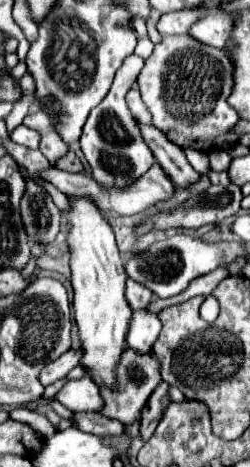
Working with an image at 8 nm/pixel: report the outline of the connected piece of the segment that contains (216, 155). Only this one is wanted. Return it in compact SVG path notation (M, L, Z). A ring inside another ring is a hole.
M213 150L209 153L210 168L221 172L229 169L231 158L225 150Z

